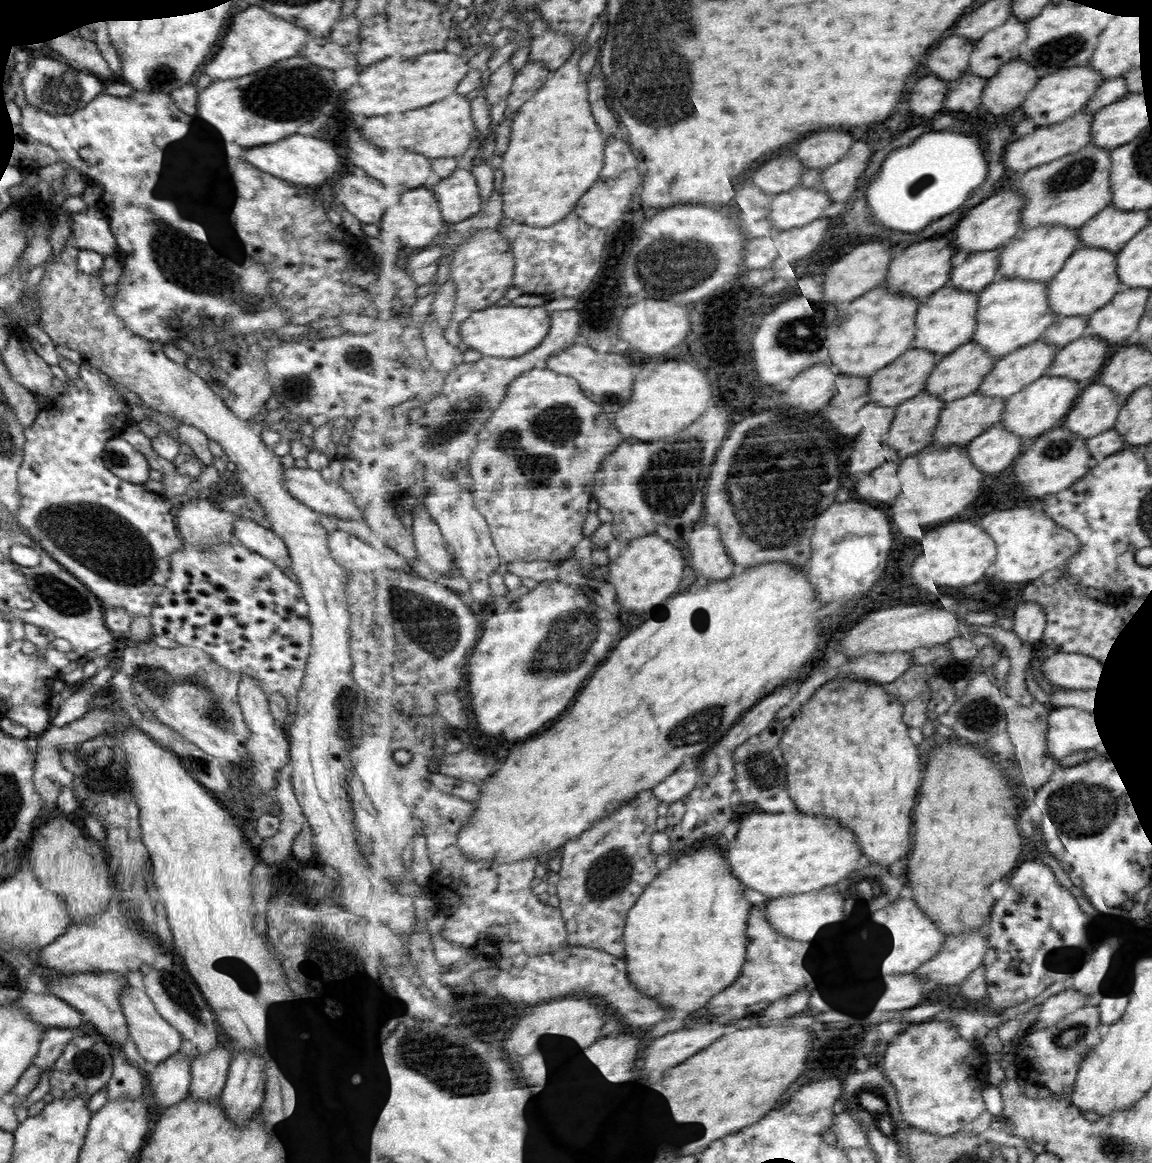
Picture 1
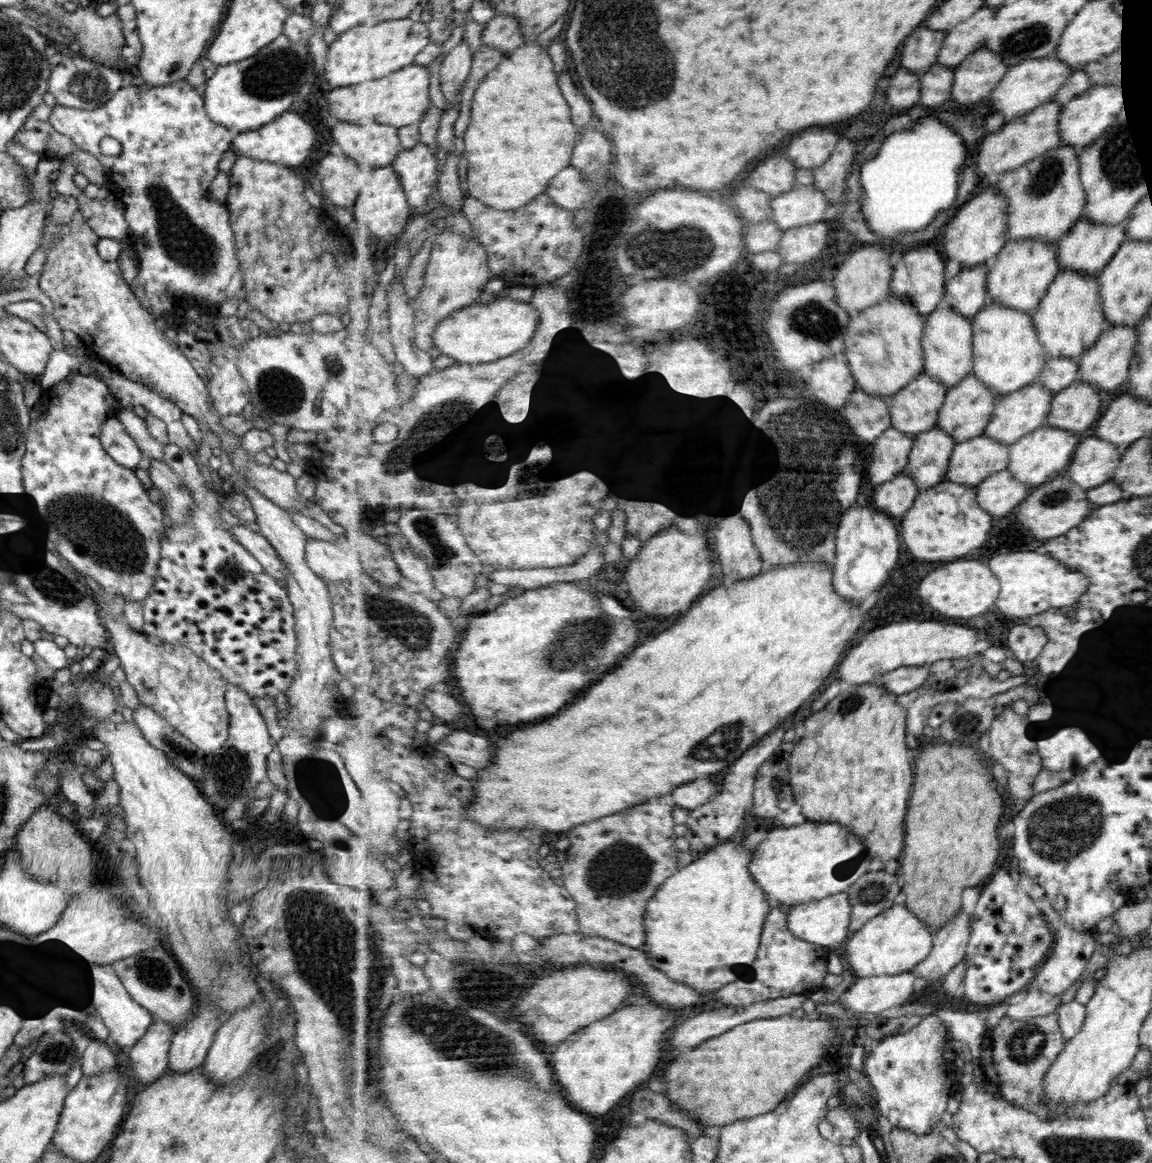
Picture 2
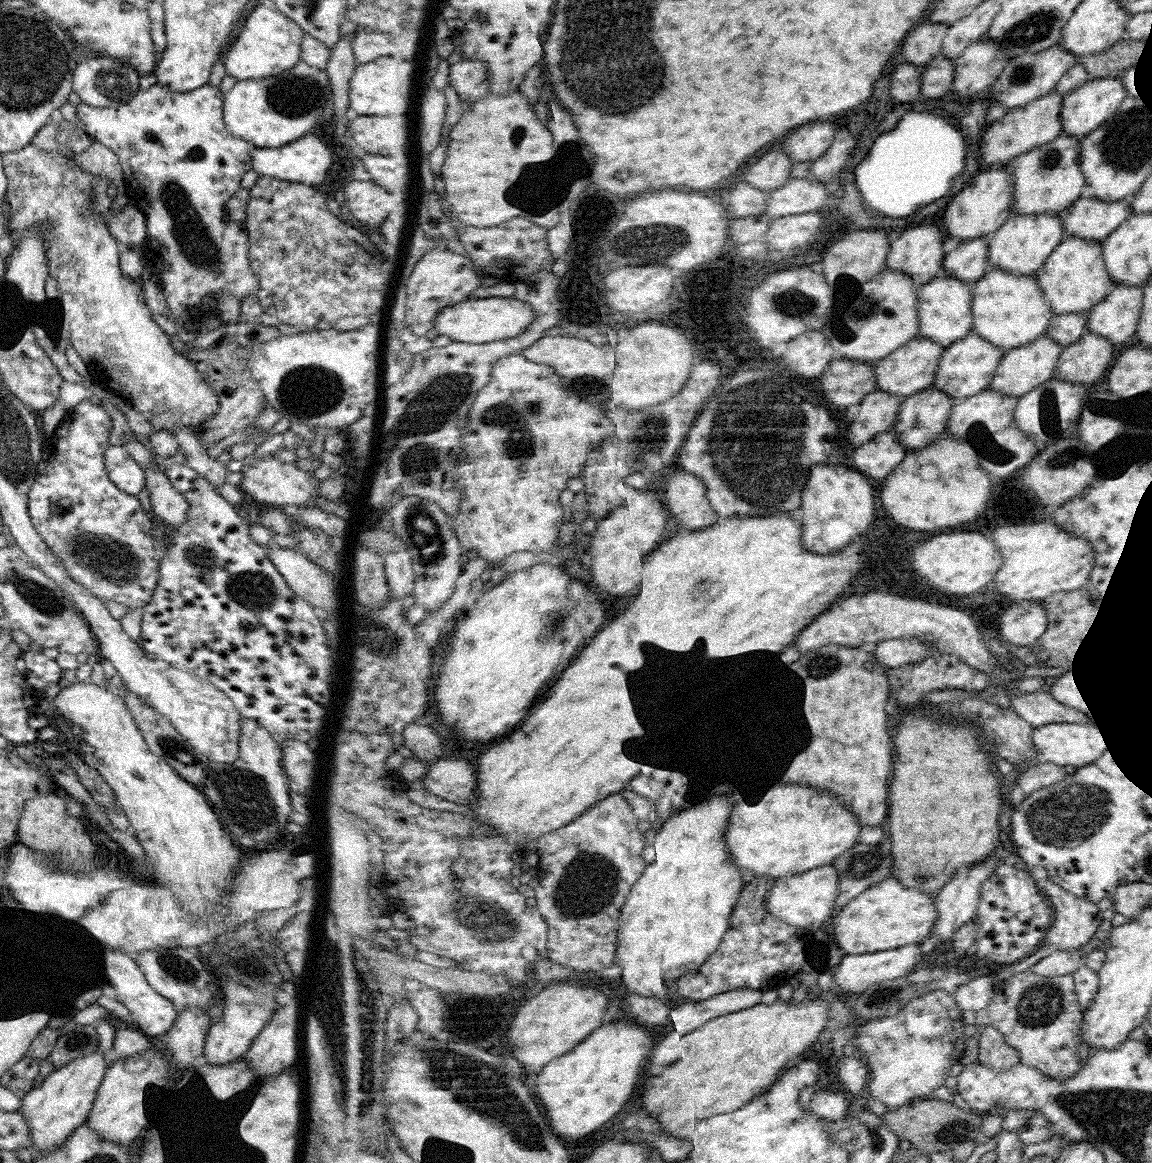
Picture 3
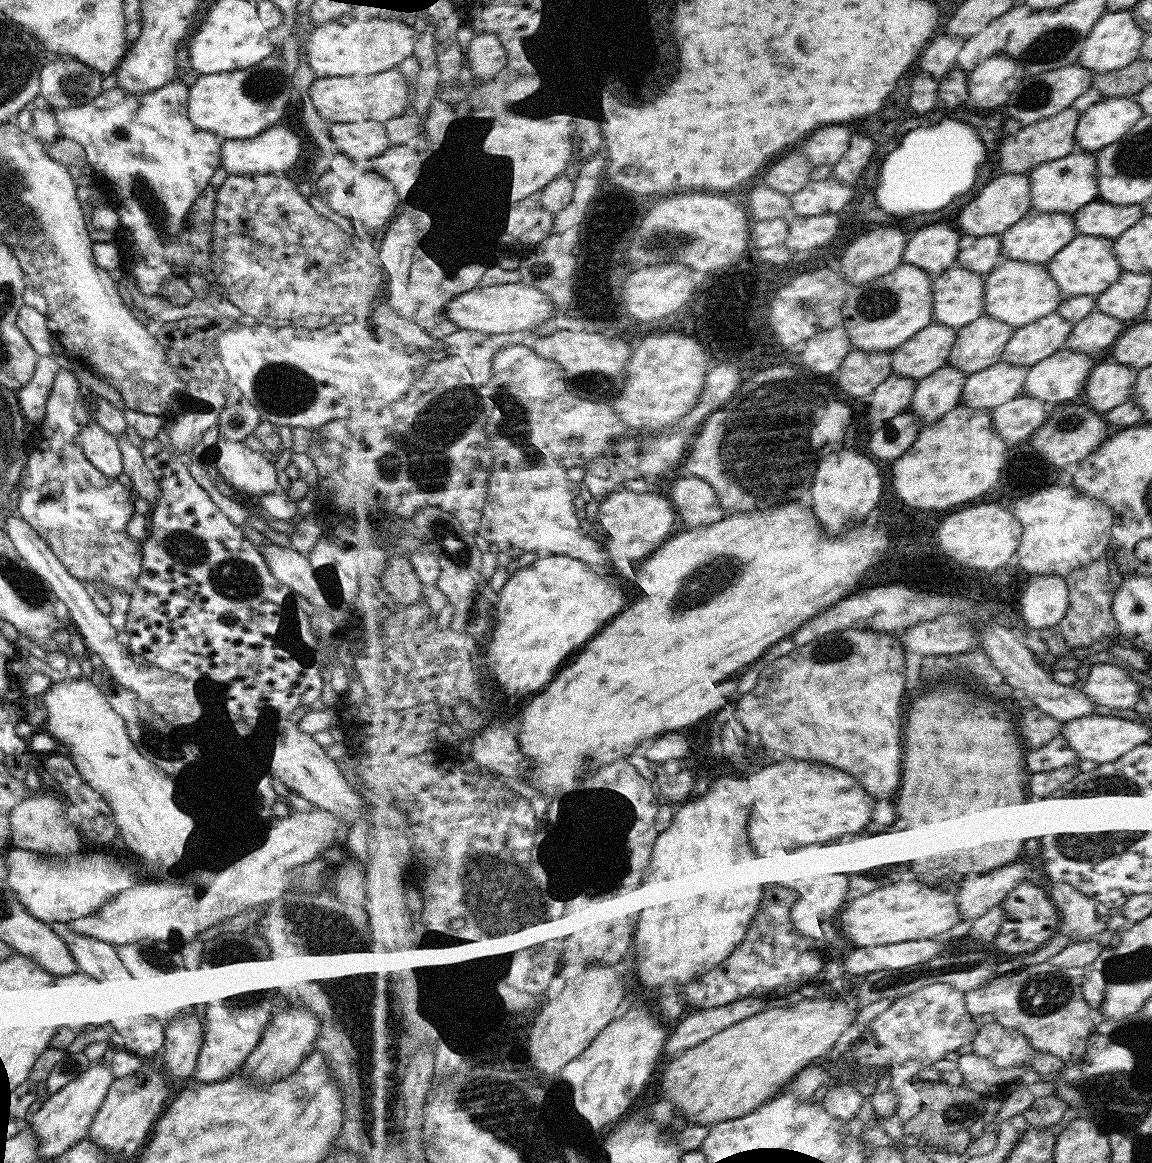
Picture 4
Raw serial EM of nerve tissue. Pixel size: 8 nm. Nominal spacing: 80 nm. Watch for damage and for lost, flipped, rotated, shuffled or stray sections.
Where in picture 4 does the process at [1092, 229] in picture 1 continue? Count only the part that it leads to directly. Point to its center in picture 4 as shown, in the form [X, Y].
[1104, 219]

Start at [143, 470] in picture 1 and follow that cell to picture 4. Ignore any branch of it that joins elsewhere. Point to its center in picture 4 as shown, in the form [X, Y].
[99, 448]

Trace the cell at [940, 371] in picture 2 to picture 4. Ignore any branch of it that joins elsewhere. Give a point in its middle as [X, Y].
[961, 292]

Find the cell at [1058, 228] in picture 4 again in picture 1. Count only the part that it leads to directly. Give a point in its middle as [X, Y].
[1041, 253]

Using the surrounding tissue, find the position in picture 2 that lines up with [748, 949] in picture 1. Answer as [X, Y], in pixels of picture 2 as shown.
[760, 950]

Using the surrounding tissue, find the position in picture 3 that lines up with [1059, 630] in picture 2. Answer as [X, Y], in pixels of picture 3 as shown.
[1055, 619]

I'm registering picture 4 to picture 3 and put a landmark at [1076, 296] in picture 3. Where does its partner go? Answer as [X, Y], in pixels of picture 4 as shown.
[1079, 287]

